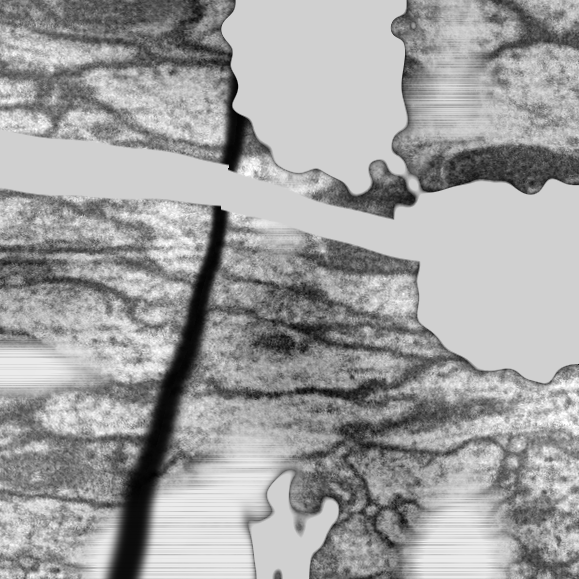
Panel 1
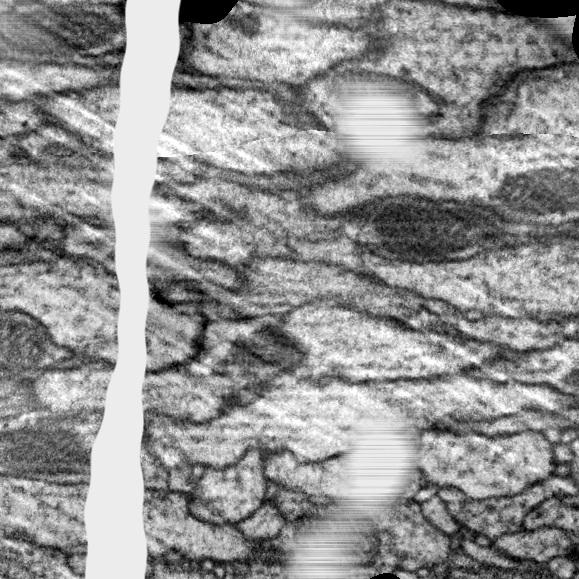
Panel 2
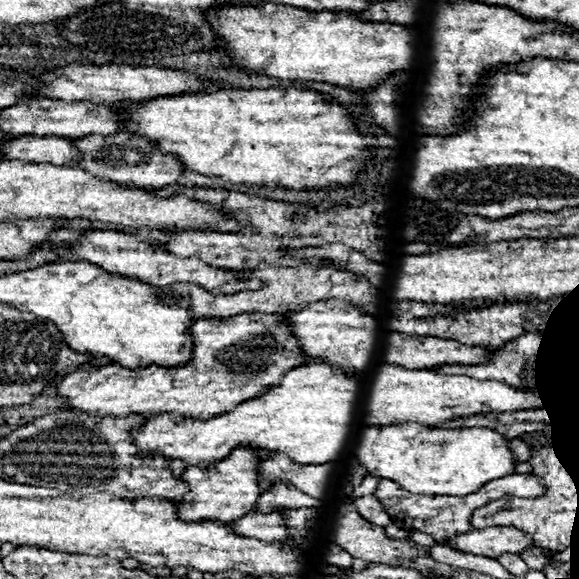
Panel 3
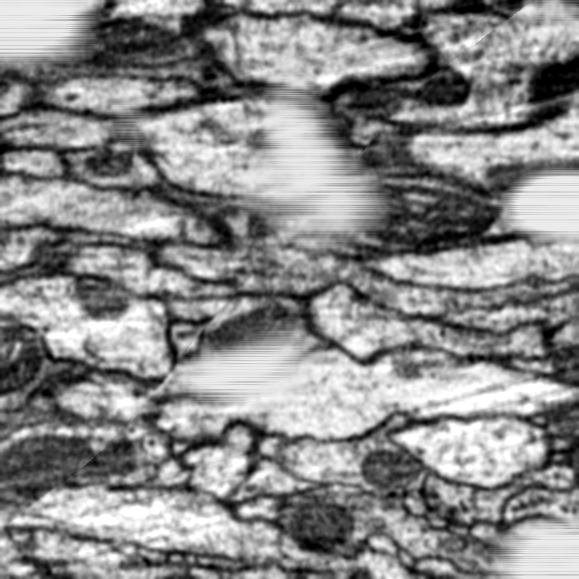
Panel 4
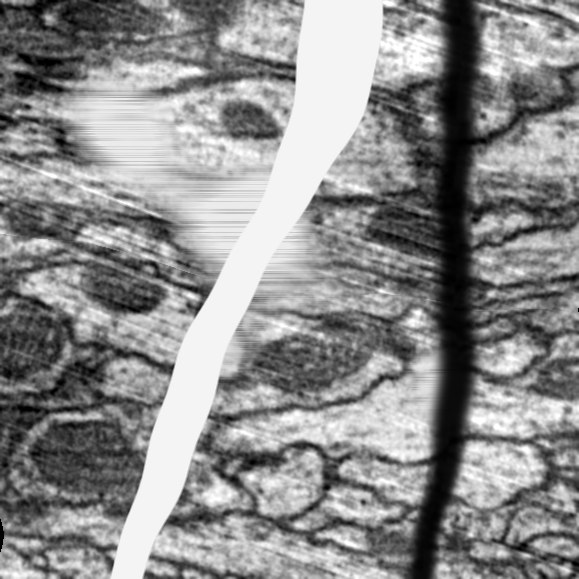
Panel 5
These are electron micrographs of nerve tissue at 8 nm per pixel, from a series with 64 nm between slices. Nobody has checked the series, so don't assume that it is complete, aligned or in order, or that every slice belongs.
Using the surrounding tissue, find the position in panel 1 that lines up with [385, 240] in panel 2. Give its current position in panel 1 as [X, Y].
[326, 252]

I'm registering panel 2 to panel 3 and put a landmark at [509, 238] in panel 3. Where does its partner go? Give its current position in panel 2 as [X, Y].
[563, 241]

